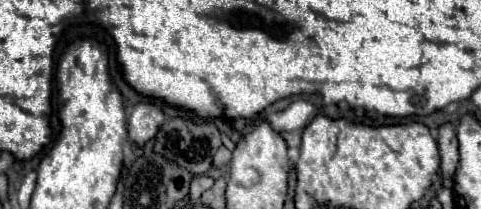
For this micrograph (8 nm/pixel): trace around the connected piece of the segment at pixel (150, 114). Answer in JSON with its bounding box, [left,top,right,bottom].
[128,103,166,147]

